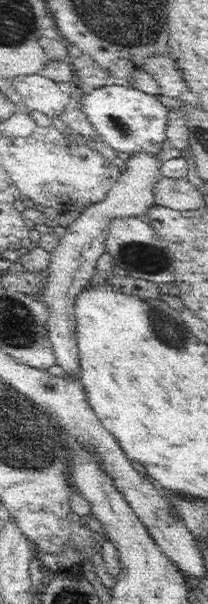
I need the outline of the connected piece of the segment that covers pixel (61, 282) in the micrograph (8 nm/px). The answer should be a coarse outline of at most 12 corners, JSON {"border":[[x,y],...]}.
{"border":[[160,151],[130,153],[48,256],[57,364],[81,371],[75,315],[118,219],[155,205]]}

